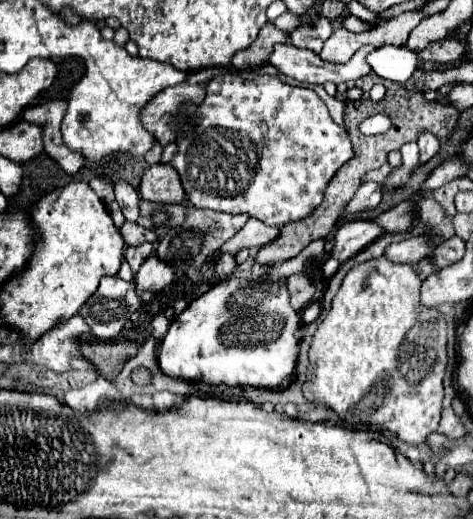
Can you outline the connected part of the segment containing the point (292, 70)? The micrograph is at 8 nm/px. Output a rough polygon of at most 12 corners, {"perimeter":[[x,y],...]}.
{"perimeter":[[292,43],[268,63],[302,83],[348,83],[370,73],[366,45],[348,63],[322,61]]}

